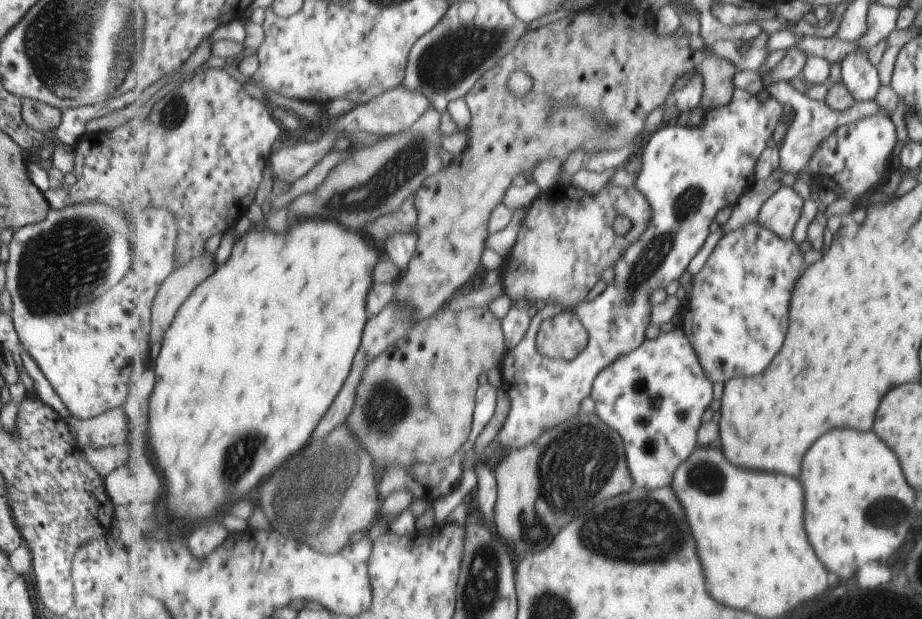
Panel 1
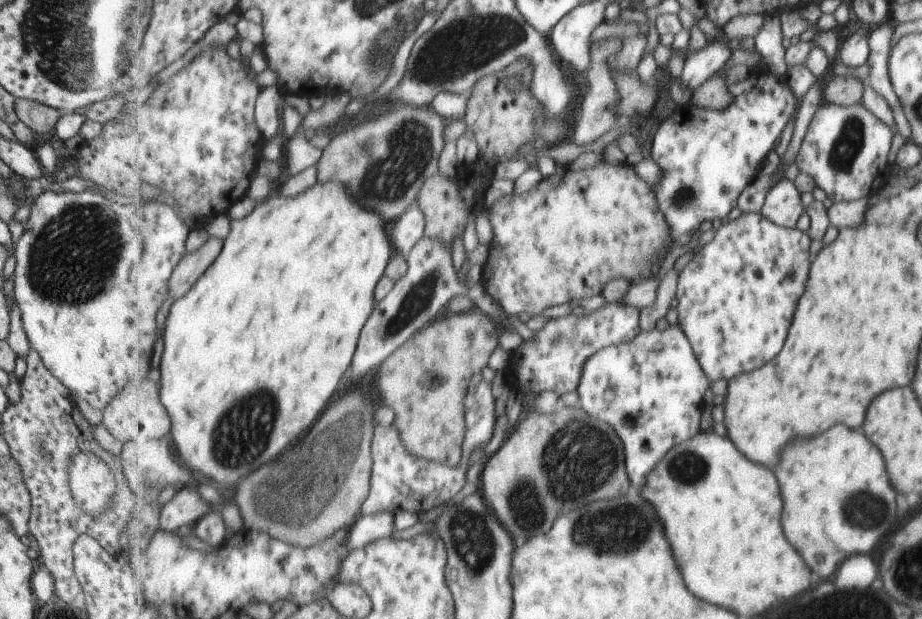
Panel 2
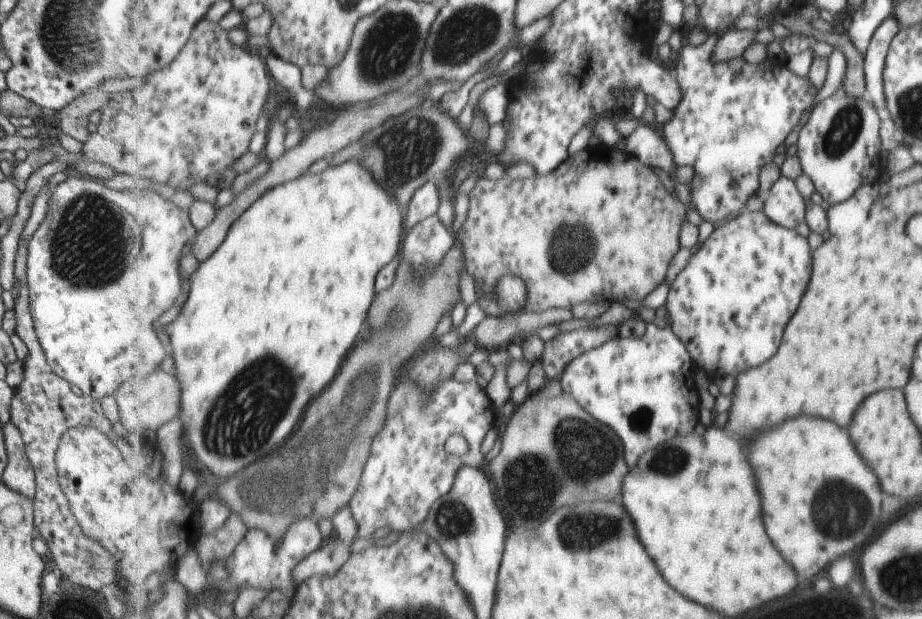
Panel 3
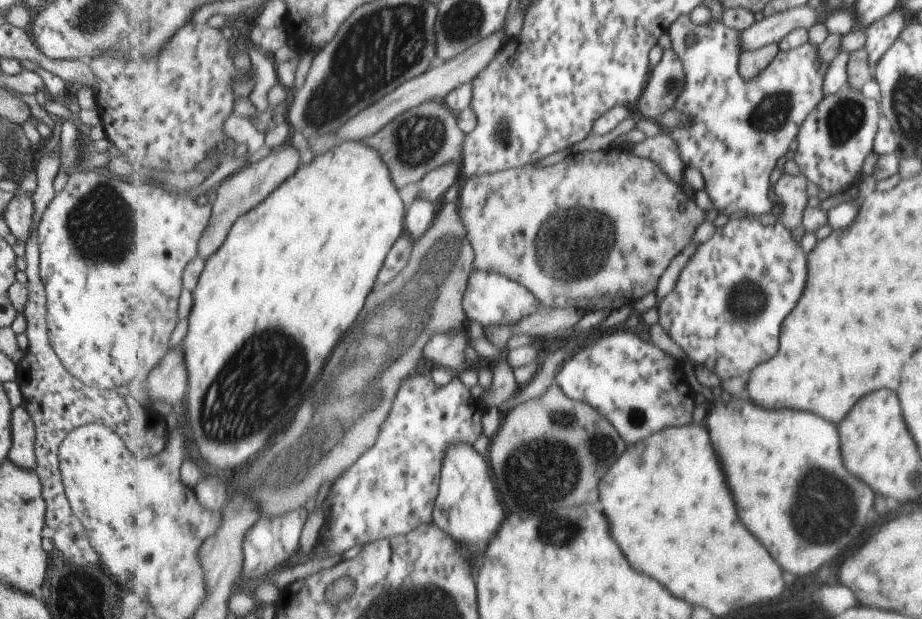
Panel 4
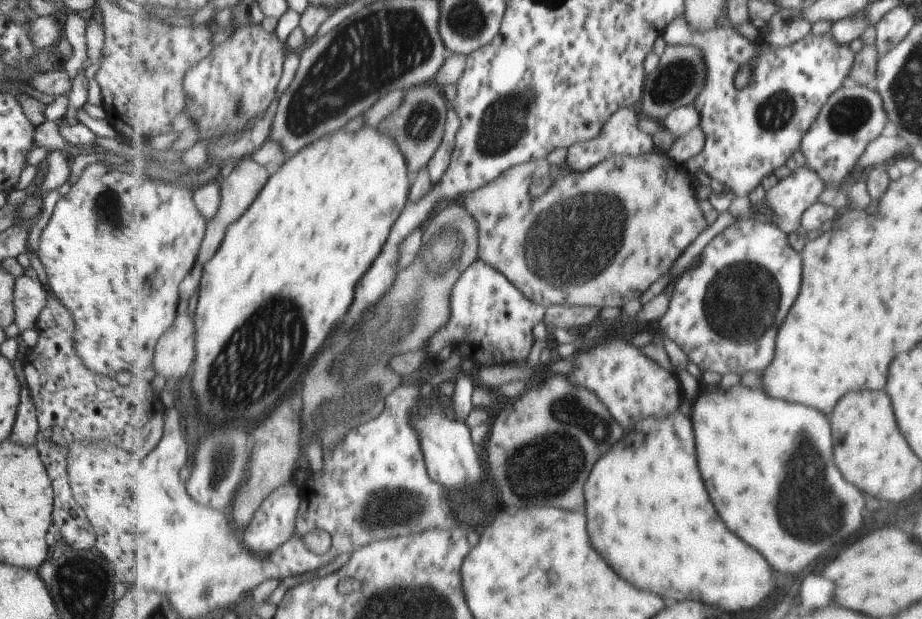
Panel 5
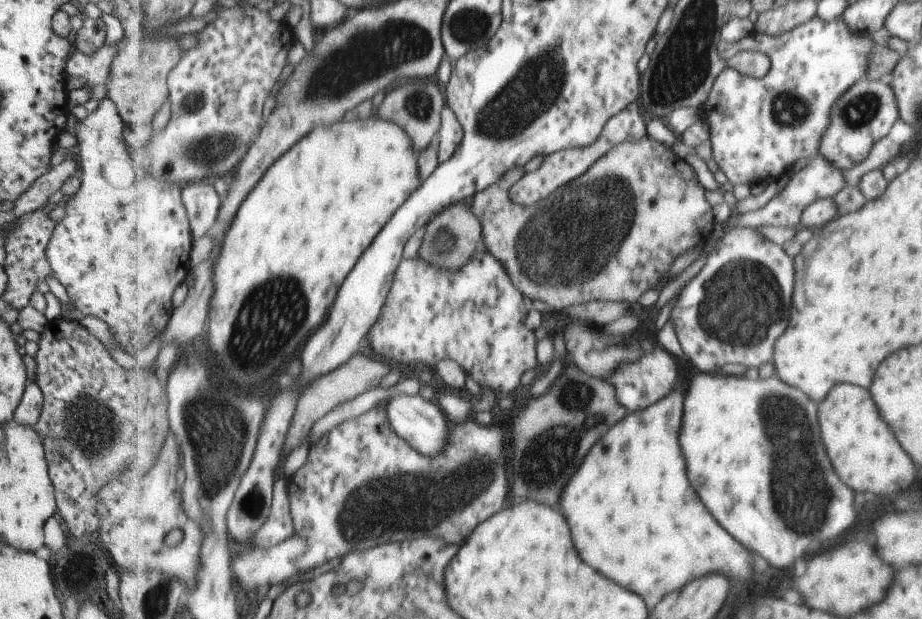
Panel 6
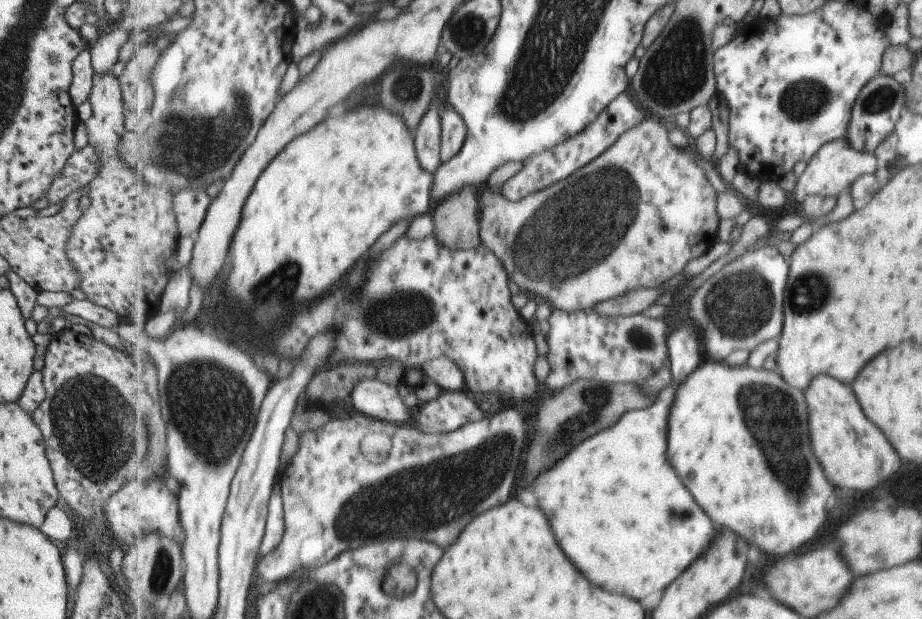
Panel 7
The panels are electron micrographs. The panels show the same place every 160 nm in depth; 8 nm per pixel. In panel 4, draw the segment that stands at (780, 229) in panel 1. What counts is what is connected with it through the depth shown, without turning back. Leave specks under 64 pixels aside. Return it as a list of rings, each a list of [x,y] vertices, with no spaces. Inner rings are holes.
[[[783,174],[774,186],[774,194],[783,206],[779,216],[780,222],[789,230],[795,230],[799,224],[803,223],[803,208],[807,202],[803,174],[797,176]]]

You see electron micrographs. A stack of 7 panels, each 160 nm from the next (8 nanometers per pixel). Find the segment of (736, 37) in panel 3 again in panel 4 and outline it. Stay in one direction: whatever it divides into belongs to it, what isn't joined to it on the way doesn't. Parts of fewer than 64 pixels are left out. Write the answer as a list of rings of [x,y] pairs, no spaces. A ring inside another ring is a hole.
[[[801,5],[797,8],[764,17],[755,21],[753,26],[742,32],[742,47],[744,50],[755,50],[767,45],[780,43],[783,38],[797,28],[807,30],[819,21],[819,16],[824,14],[824,7],[809,7]]]

